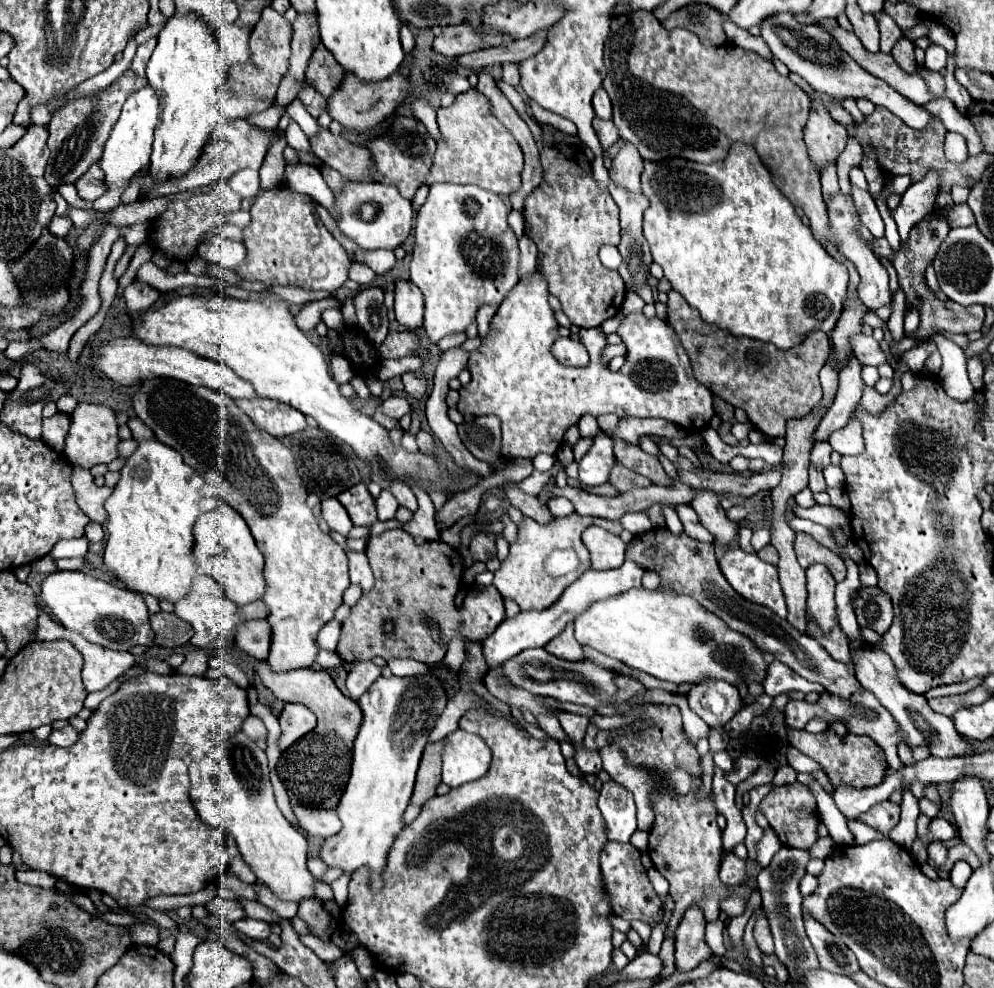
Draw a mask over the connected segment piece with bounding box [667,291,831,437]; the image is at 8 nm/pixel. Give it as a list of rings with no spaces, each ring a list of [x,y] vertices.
[[[669,291],[669,301],[667,301],[667,323],[671,327],[675,327],[675,331],[681,337],[683,347],[689,351],[693,369],[695,369],[695,377],[711,387],[711,391],[721,397],[723,401],[731,403],[733,407],[741,407],[749,421],[765,435],[769,437],[783,437],[785,435],[785,423],[789,419],[797,419],[797,417],[805,417],[819,401],[821,401],[821,383],[819,383],[819,371],[825,365],[825,361],[829,359],[829,351],[831,351],[831,343],[829,337],[823,331],[813,331],[811,335],[807,335],[803,339],[803,343],[791,347],[791,349],[779,349],[773,343],[763,343],[757,339],[749,339],[749,337],[735,337],[725,329],[719,329],[715,325],[705,323],[699,313],[683,299],[683,295],[679,295],[677,291]]]

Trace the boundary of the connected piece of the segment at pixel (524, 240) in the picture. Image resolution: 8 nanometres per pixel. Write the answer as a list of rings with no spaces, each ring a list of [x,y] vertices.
[[[523,235],[519,239],[519,251],[521,251],[521,271],[519,271],[519,277],[523,279],[525,275],[529,275],[531,271],[537,269],[537,255],[539,255],[539,251],[537,251],[537,245],[527,235]]]

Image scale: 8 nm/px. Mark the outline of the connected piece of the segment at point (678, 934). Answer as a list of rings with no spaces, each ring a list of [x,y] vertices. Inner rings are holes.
[[[691,907],[683,923],[679,923],[679,931],[675,931],[675,965],[679,971],[691,971],[713,955],[709,947],[699,947],[699,939],[705,939],[705,923],[697,907]]]

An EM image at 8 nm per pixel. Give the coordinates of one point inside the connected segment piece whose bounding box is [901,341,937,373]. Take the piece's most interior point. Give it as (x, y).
(914, 359)

